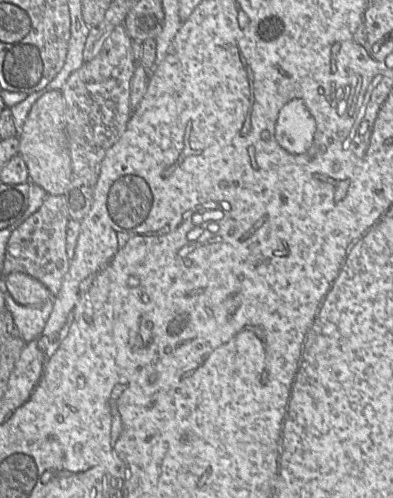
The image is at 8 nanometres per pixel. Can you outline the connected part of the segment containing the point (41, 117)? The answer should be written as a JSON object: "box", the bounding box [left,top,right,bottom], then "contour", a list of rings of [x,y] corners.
{"box":[18,90,73,195],"contour":[[[61,90],[42,95],[32,106],[27,119],[18,133],[19,155],[27,165],[29,180],[43,188],[48,195],[64,195],[73,179],[72,161],[65,132],[65,99]]]}

